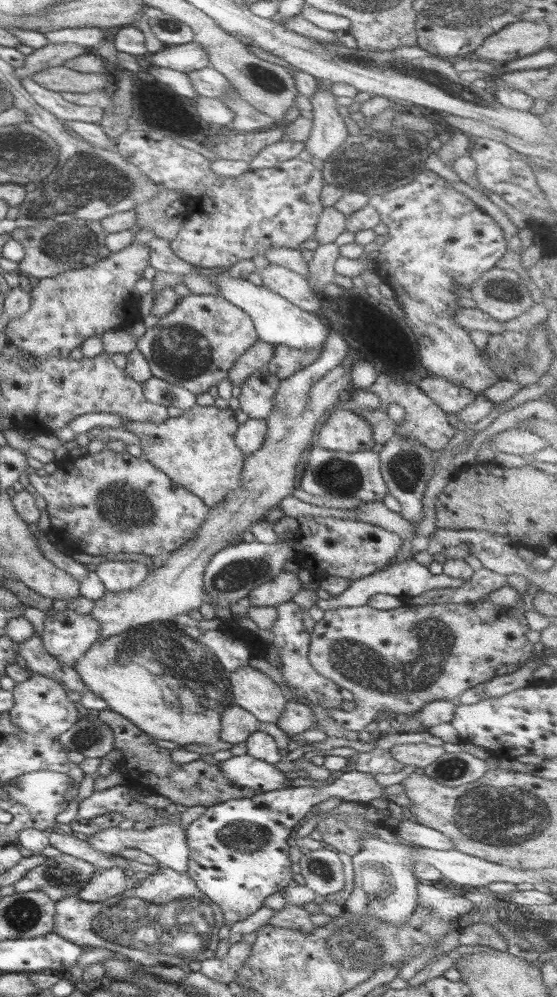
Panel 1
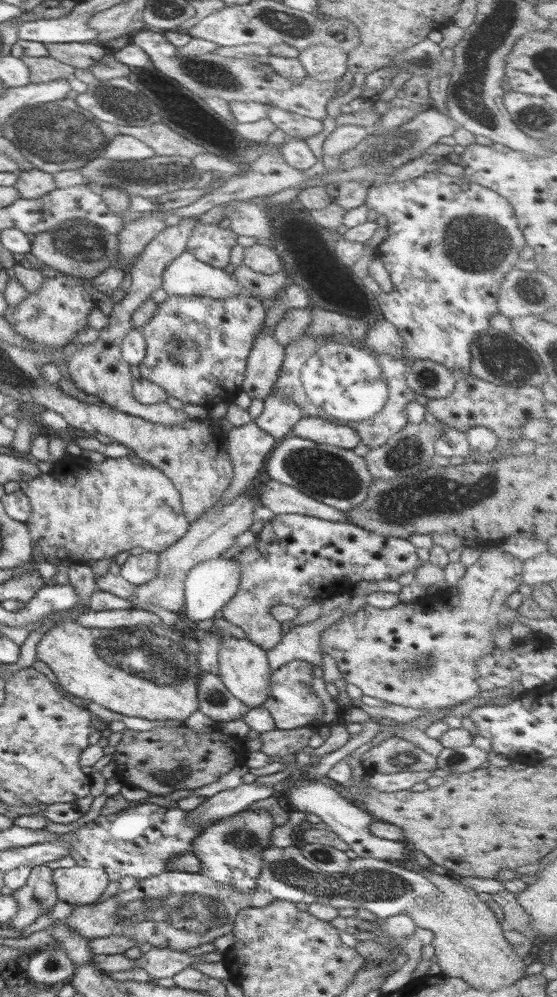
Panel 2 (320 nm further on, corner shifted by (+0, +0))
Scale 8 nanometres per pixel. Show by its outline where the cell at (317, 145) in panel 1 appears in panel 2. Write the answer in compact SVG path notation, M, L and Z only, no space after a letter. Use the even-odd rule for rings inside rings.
M309 46L298 53L299 62L307 75L319 82L339 80L345 74L348 55L339 48Z

